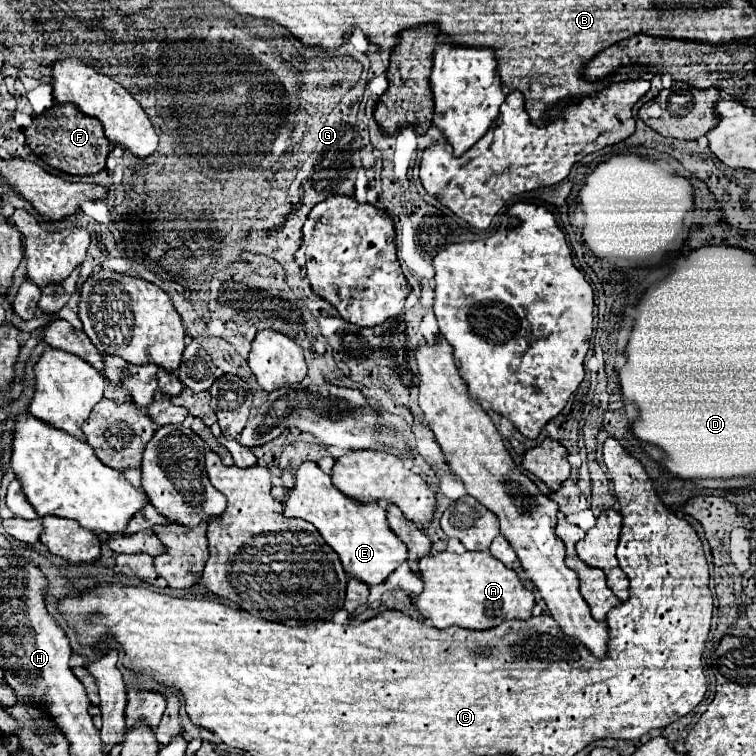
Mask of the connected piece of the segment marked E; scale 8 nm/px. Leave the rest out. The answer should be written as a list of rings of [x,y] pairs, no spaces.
[[[303,462],[297,468],[297,472],[295,472],[295,486],[287,492],[283,504],[285,504],[285,516],[289,516],[289,518],[303,518],[303,520],[311,522],[319,530],[323,540],[339,554],[345,572],[349,572],[351,576],[363,580],[365,584],[379,584],[379,582],[383,582],[401,562],[407,560],[405,544],[387,526],[385,508],[379,502],[357,502],[353,498],[343,496],[343,492],[339,492],[333,486],[331,476],[325,474],[315,462]]]

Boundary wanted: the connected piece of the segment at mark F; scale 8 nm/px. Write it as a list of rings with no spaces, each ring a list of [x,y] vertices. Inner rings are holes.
[[[55,104],[47,112],[33,118],[33,124],[23,130],[29,148],[51,168],[65,174],[91,176],[105,168],[105,160],[111,152],[111,142],[103,134],[103,126],[97,118],[81,114],[71,104]]]

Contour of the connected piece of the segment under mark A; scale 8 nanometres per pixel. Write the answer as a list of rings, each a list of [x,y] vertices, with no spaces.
[[[439,552],[419,560],[423,592],[415,596],[415,606],[435,628],[495,628],[505,620],[527,620],[533,610],[533,592],[523,586],[517,572],[493,558],[489,552]]]

